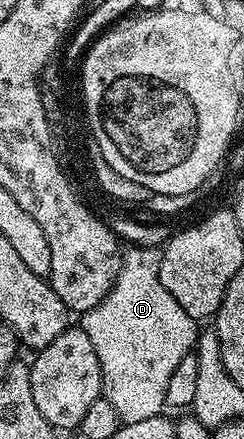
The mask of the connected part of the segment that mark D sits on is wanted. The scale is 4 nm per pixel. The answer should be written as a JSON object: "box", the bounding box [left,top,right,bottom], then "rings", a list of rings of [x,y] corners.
{"box":[82,245,197,423],"rings":[[[133,245],[125,249],[120,259],[120,271],[110,292],[97,306],[82,315],[82,328],[86,336],[90,336],[90,344],[94,344],[94,352],[98,352],[103,397],[114,404],[121,423],[147,420],[165,409],[164,382],[170,384],[168,374],[172,375],[174,368],[178,368],[182,356],[193,353],[192,345],[196,342],[197,323],[188,315],[186,308],[182,308],[182,304],[166,292],[162,280],[157,277],[156,265],[160,255],[159,249],[146,246]]]}

